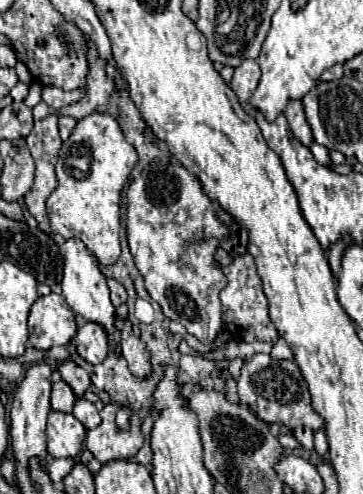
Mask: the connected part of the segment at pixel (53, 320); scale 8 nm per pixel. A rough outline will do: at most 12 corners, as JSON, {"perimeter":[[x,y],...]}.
{"perimeter":[[54,292],[40,296],[28,318],[30,346],[66,346],[76,316]]}

